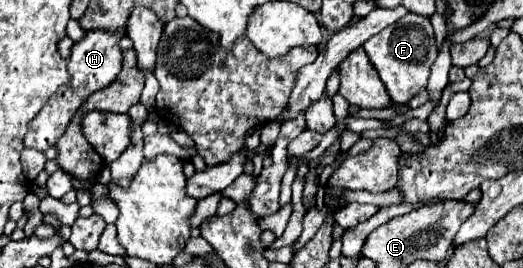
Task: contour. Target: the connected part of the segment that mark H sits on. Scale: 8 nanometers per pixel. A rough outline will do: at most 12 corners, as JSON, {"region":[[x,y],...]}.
{"region":[[126,31],[72,45],[70,81],[30,121],[24,145],[46,151],[72,115],[122,69]]}

